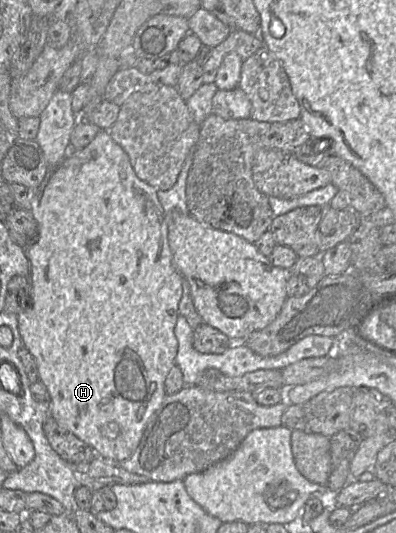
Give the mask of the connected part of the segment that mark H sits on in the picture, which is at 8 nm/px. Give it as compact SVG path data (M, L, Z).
M101 130L86 147L70 150L60 162L48 166L44 179L34 188L30 211L37 221L37 237L25 248L30 263L31 303L18 313L18 329L23 345L36 361L39 381L50 395L49 416L60 427L87 443L97 456L114 462L123 461L137 448L147 422L166 396L165 378L175 364L178 349L174 328L182 296L182 275L173 263L167 214L158 199L156 188L137 177L128 154L112 139L108 130Z

